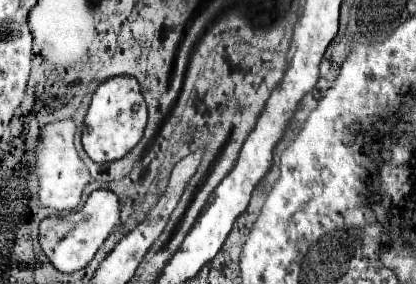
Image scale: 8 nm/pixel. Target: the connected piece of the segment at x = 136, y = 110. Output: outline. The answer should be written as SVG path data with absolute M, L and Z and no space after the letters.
M117 75L103 81L91 101L83 127L83 149L95 163L117 161L125 157L143 137L147 125L147 105L139 81L129 75Z

